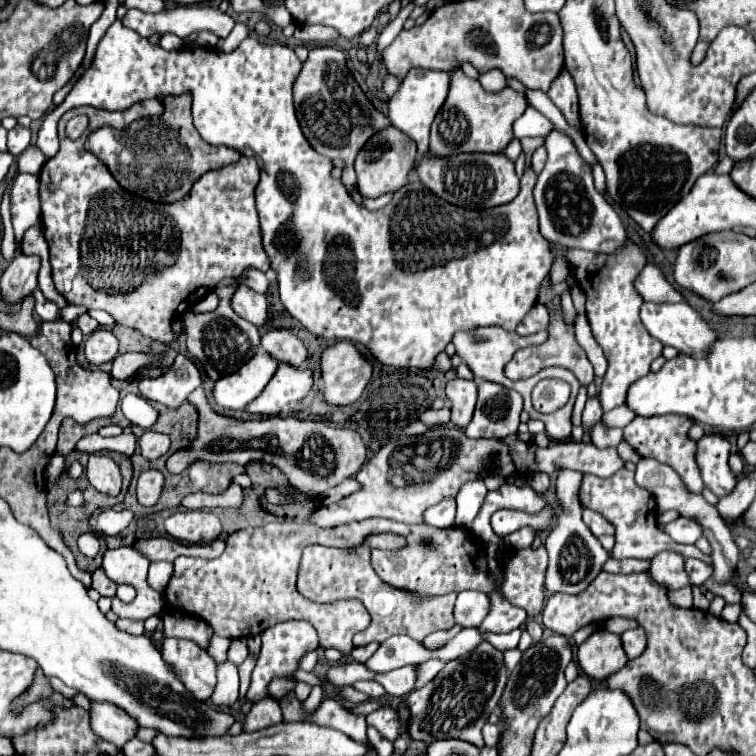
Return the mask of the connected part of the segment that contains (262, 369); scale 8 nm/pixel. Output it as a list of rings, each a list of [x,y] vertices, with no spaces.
[[[258,350],[242,368],[214,382],[214,402],[226,410],[246,408],[270,382],[276,368],[276,360],[264,350]]]

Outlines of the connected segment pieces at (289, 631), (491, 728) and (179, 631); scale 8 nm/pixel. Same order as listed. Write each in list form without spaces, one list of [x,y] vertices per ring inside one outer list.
[[[288,620],[288,622],[278,622],[276,626],[270,626],[268,630],[261,633],[261,650],[256,662],[256,668],[252,672],[252,682],[246,694],[248,702],[260,702],[262,698],[270,696],[268,694],[268,684],[272,678],[292,678],[292,674],[298,670],[300,658],[306,652],[312,652],[318,648],[318,634],[314,626],[306,620]]]
[[[486,724],[486,726],[482,728],[482,736],[484,736],[486,746],[496,748],[496,742],[498,742],[498,726],[496,726],[496,724]]]
[[[168,614],[162,618],[162,632],[155,631],[150,638],[154,642],[161,642],[168,636],[176,636],[176,638],[188,638],[194,640],[198,646],[206,648],[208,644],[208,636],[212,636],[213,630],[204,622],[204,620],[196,620],[196,618],[188,618],[182,614]]]

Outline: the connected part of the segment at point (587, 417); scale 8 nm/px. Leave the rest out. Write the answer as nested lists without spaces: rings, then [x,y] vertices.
[[[594,396],[594,398],[588,398],[586,402],[586,408],[582,412],[582,428],[584,432],[590,432],[590,426],[594,426],[600,418],[602,418],[602,406],[600,406],[600,400]]]

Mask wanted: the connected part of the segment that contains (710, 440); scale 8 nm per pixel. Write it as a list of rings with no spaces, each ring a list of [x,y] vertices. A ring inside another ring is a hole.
[[[704,434],[696,444],[696,462],[700,466],[704,486],[716,496],[730,494],[736,486],[736,478],[728,466],[730,442],[720,434]]]

